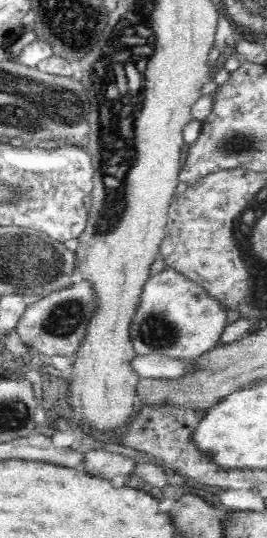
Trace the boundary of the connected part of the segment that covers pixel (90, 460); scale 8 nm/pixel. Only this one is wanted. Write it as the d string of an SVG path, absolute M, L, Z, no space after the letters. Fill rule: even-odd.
M105 449L92 450L85 453L85 471L94 477L109 479L115 476L128 476L137 468L133 457L121 453L111 453Z

